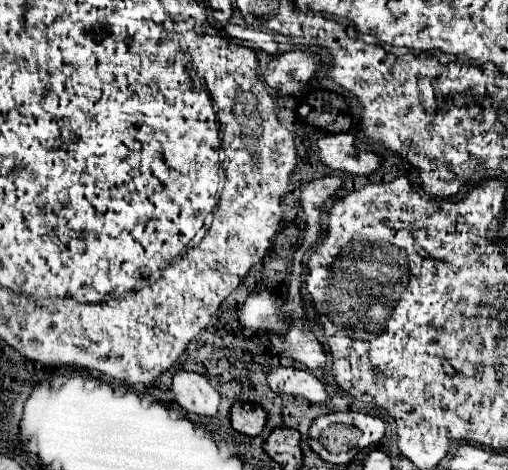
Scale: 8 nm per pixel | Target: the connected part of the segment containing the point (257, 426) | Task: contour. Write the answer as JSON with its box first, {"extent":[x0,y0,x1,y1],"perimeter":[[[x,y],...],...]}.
{"extent":[230,401,266,437],"perimeter":[[[236,401],[230,407],[230,427],[238,433],[254,437],[262,433],[264,423],[266,423],[266,411],[256,403]]]}

